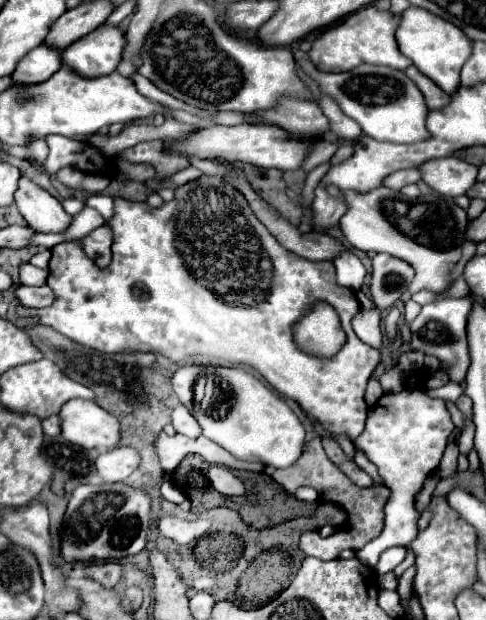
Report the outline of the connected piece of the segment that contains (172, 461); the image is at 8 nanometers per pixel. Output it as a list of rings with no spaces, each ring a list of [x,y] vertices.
[[[163,432],[157,438],[155,448],[157,448],[157,454],[161,458],[165,472],[173,472],[179,466],[179,462],[185,458],[185,436],[181,436],[181,434],[167,436]]]

